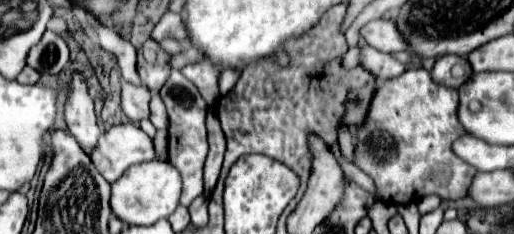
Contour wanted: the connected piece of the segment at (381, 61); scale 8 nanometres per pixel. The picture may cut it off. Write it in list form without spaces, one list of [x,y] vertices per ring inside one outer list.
[[[359,42],[359,44],[361,44],[361,64],[367,66],[373,74],[377,74],[377,78],[381,78],[381,80],[395,78],[405,72],[407,66],[403,62],[399,62],[397,58],[393,58],[391,54],[379,52],[371,46],[367,46],[365,42]]]

